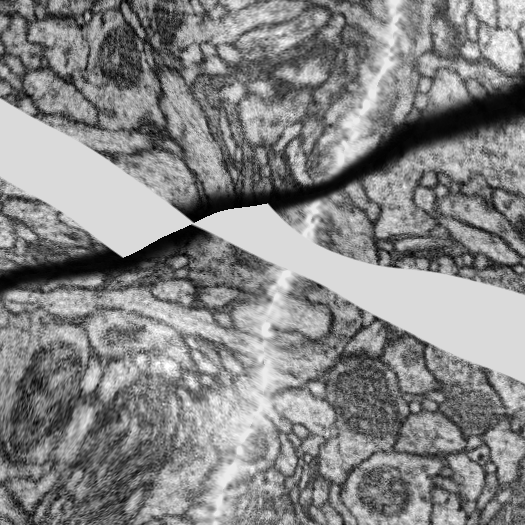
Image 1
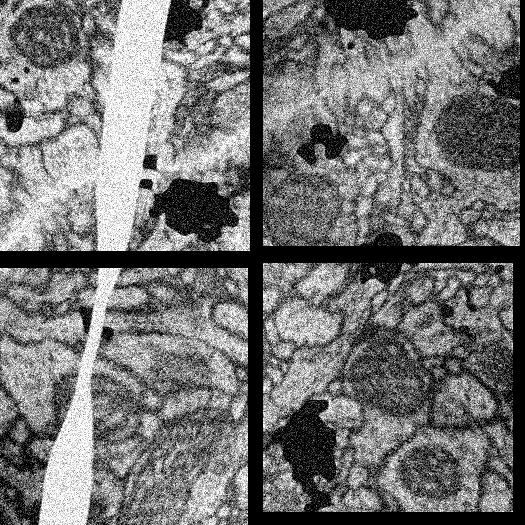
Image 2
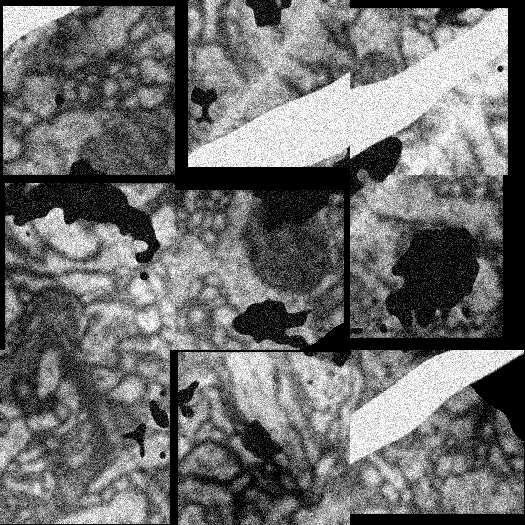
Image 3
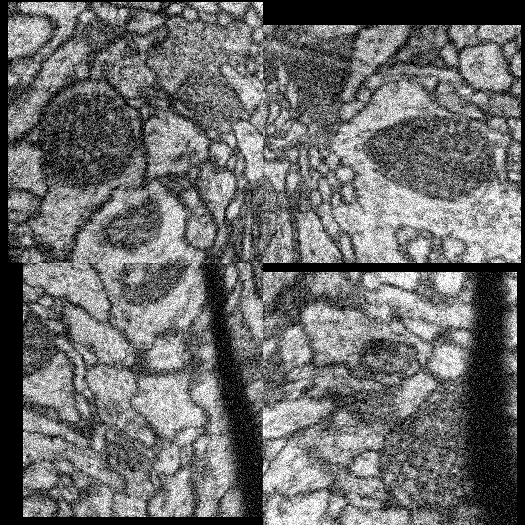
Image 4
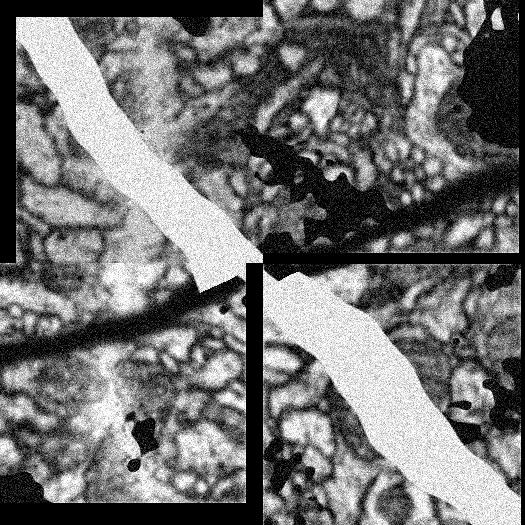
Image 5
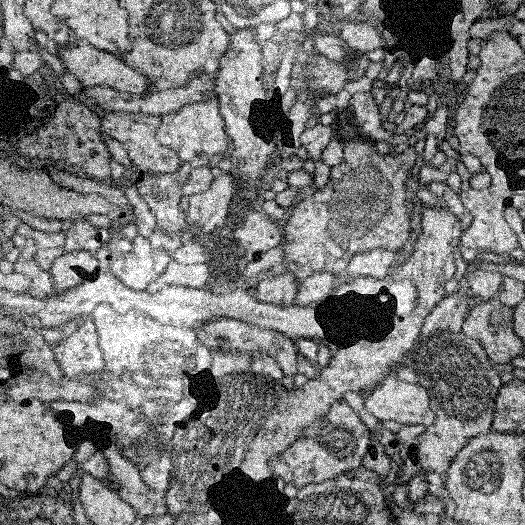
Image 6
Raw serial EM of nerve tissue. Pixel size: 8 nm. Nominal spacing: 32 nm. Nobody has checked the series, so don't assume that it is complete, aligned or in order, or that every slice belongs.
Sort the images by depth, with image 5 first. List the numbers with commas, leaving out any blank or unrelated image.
5, 4, 3, 6, 1, 2

